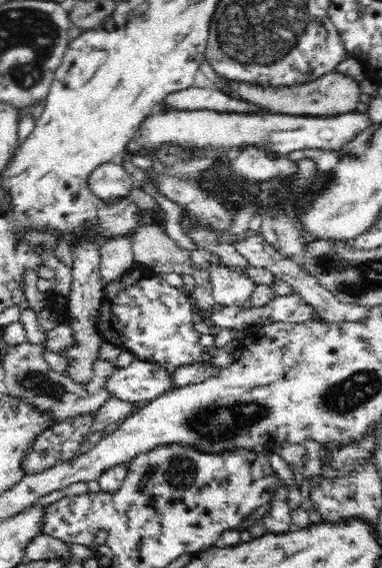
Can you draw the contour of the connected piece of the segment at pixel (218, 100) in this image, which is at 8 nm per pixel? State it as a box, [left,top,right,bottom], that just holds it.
[165,86,270,115]

